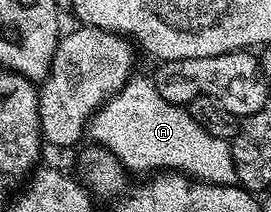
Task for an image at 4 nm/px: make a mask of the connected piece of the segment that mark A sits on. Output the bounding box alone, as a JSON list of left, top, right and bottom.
[87,78,238,183]

